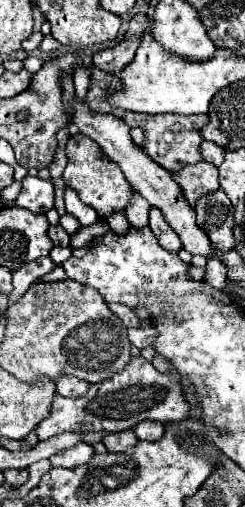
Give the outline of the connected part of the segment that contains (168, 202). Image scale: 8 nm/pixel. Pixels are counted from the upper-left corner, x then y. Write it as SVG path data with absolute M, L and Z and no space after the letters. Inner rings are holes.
M74 98L72 106L74 106L72 122L80 128L82 134L86 134L88 138L92 138L94 142L98 142L102 146L102 150L106 152L106 156L120 166L120 170L124 172L126 180L132 184L132 188L136 192L140 192L150 202L150 206L156 206L156 208L162 210L164 220L180 236L182 248L186 252L190 252L190 254L200 254L200 256L206 256L206 258L216 256L214 248L212 248L212 244L210 244L210 240L206 236L206 232L196 224L196 212L194 212L194 208L184 198L184 194L182 194L180 186L176 184L176 180L172 178L172 174L168 170L160 168L158 164L154 164L146 156L146 152L132 142L130 128L122 120L116 120L114 116L92 116L92 112L88 112L88 106L82 100Z

